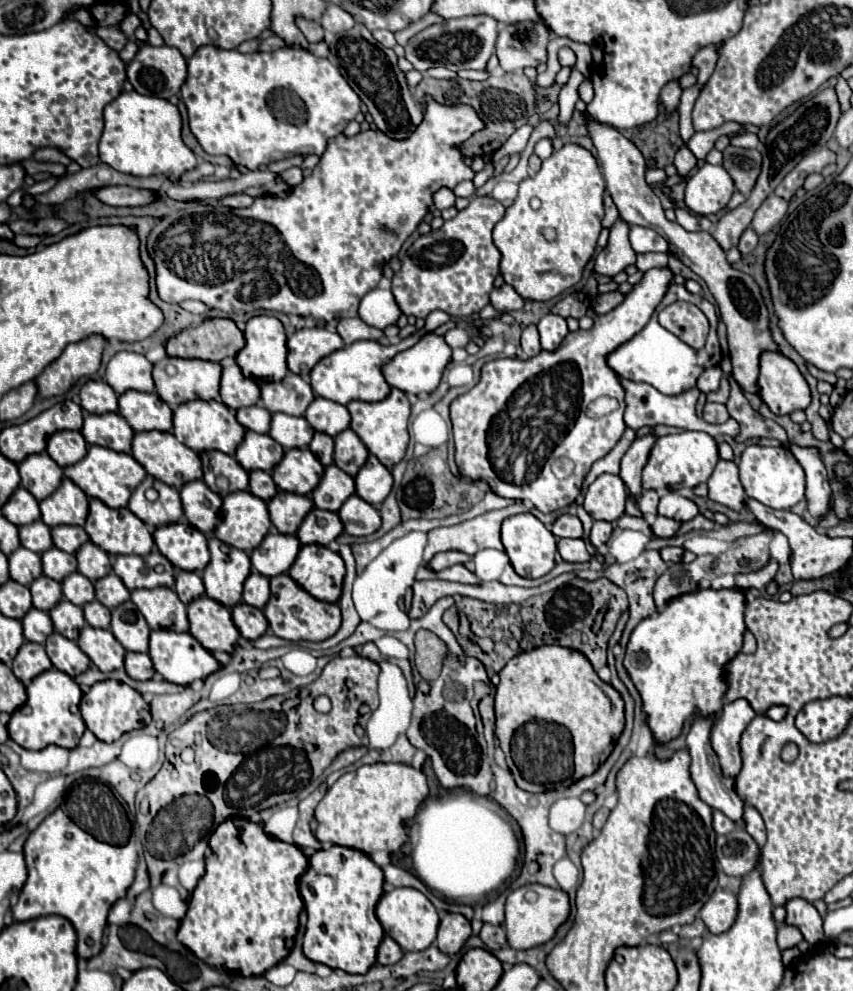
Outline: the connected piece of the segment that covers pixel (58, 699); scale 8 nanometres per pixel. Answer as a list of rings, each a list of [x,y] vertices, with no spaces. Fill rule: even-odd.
[[[55,667],[43,671],[43,675],[37,675],[27,685],[25,705],[21,705],[11,715],[11,721],[7,725],[9,737],[25,749],[43,749],[47,745],[59,745],[65,749],[77,747],[85,731],[85,723],[79,713],[79,701],[81,689],[69,675],[63,675],[63,671],[55,671]]]

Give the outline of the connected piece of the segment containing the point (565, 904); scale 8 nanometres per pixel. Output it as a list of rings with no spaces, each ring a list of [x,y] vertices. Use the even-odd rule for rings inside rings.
[[[523,885],[515,891],[511,891],[507,895],[507,903],[505,903],[505,933],[507,933],[507,943],[513,947],[513,949],[531,949],[531,947],[537,947],[545,941],[549,941],[557,927],[569,917],[569,897],[565,891],[561,889],[551,889],[551,887],[545,887],[545,885]],[[531,889],[539,895],[539,899],[535,903],[529,903],[525,901],[525,891]]]

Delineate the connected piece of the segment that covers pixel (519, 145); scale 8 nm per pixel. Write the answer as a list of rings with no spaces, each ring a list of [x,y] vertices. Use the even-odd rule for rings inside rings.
[[[531,125],[519,127],[519,129],[509,137],[509,141],[507,141],[499,151],[493,153],[493,163],[497,163],[503,155],[511,155],[511,153],[515,153],[515,151],[523,151],[525,145],[527,145],[527,139],[529,139],[529,135],[531,135],[531,131],[533,131]]]

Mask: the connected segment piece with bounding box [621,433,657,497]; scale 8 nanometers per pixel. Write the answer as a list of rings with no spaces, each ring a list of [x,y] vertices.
[[[655,433],[637,437],[621,459],[621,479],[625,481],[625,485],[633,497],[637,497],[641,493],[641,469],[645,467],[655,441],[657,441]]]

